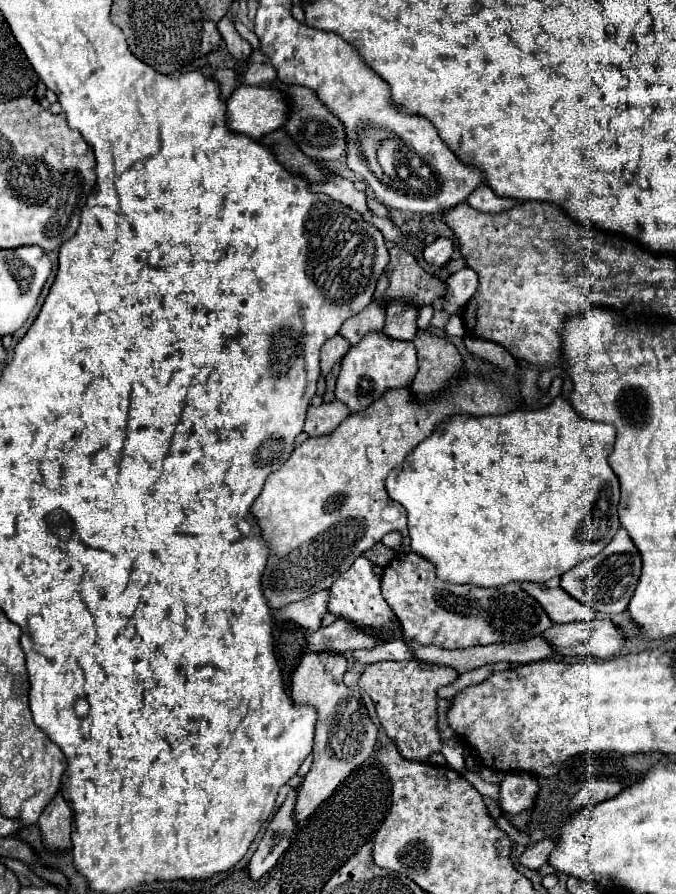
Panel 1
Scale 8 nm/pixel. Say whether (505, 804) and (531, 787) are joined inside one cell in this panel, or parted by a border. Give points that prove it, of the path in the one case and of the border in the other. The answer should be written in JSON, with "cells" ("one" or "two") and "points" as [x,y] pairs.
{"cells":"one","points":[[522,800]]}

